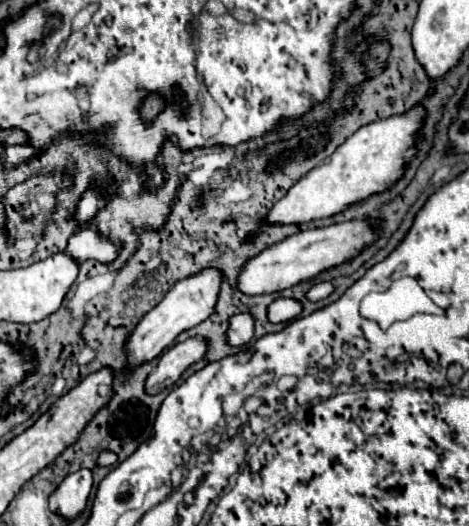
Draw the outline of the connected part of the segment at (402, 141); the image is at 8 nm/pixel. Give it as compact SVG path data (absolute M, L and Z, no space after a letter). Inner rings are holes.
M420 107L404 113L404 115L396 115L396 117L388 117L382 121L374 121L364 125L362 129L358 129L352 137L348 137L330 157L330 163L326 161L324 165L308 171L300 181L296 181L290 191L272 207L268 221L270 223L304 223L304 221L312 221L312 219L322 219L322 217L330 217L334 213L340 213L342 209L346 209L348 205L354 205L366 197L370 197L372 193L384 191L388 189L396 179L402 177L402 169L404 165L414 157L416 149L412 145L414 141L414 133L420 129L424 111Z

